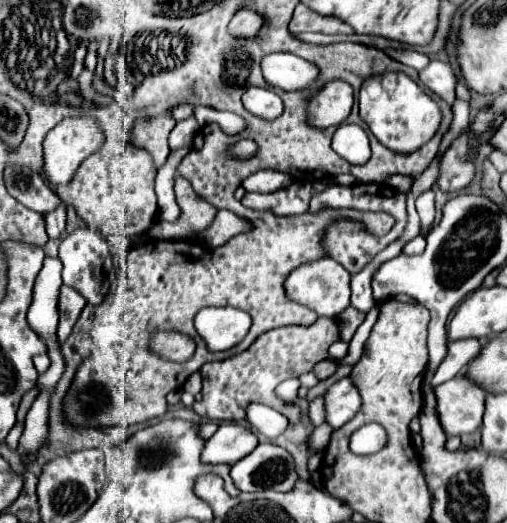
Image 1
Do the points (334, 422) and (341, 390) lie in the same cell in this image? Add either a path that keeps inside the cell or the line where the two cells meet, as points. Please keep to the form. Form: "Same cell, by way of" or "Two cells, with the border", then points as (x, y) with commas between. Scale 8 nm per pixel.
Same cell, by way of (332, 410)

